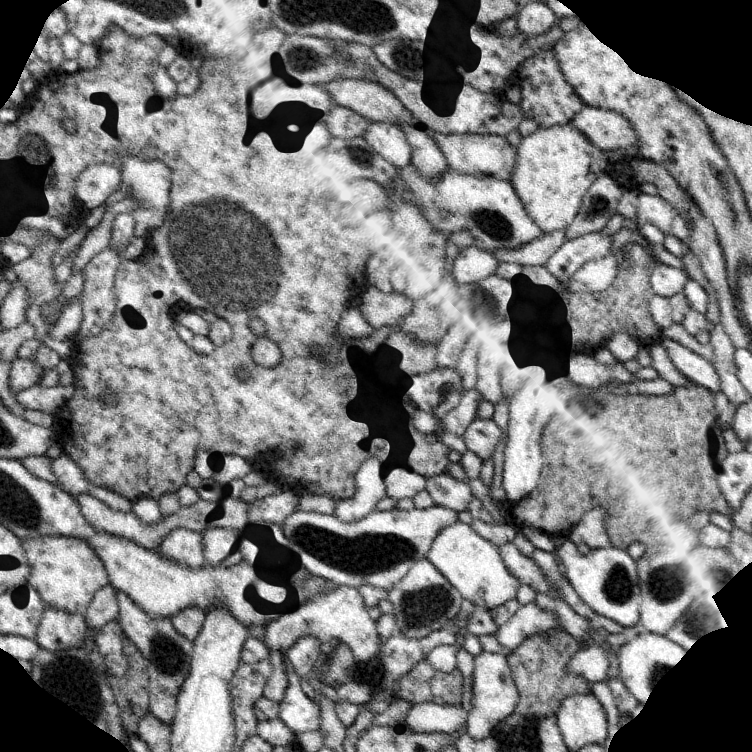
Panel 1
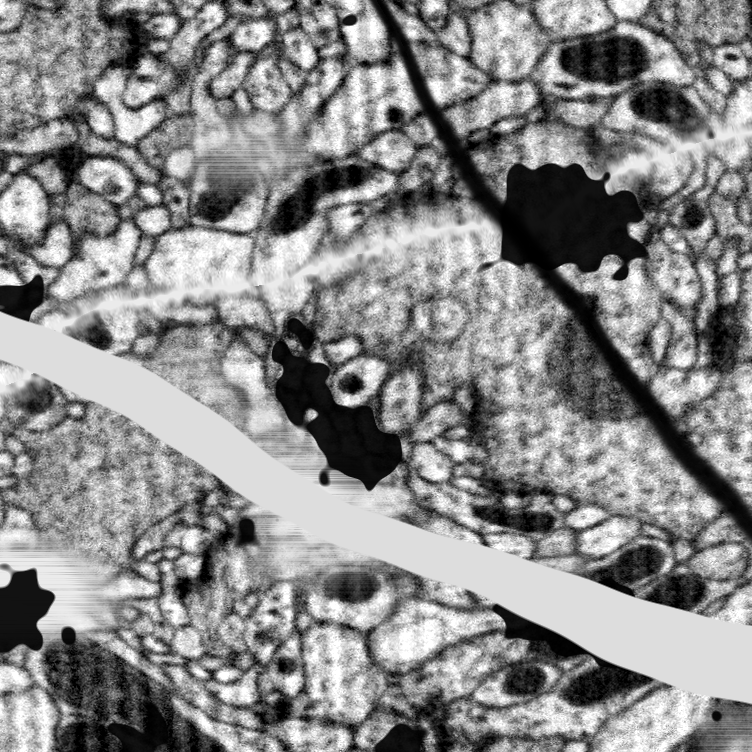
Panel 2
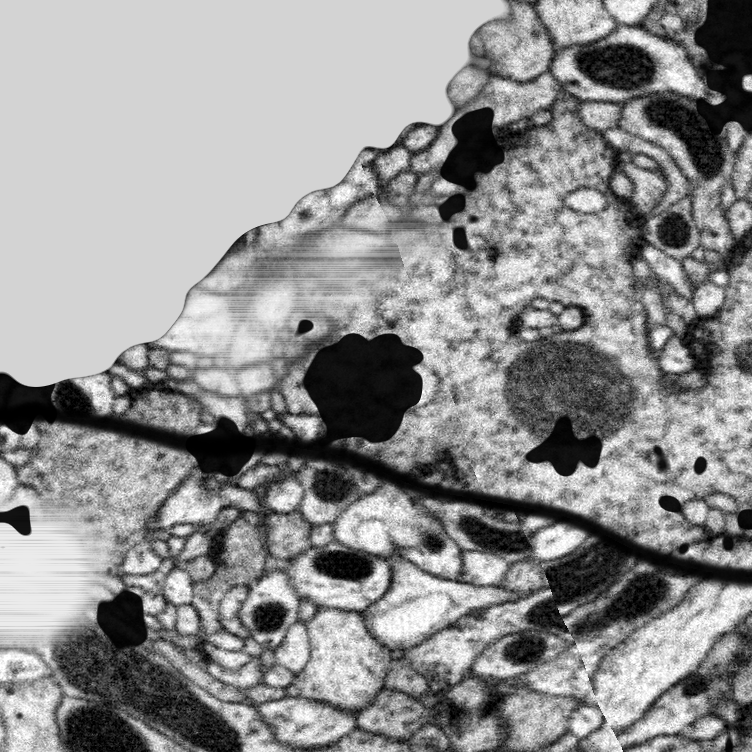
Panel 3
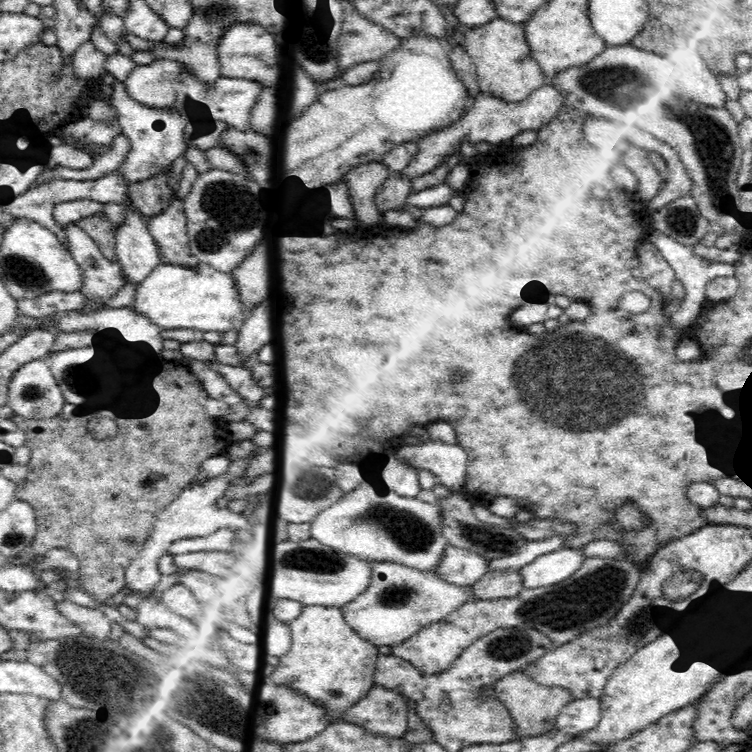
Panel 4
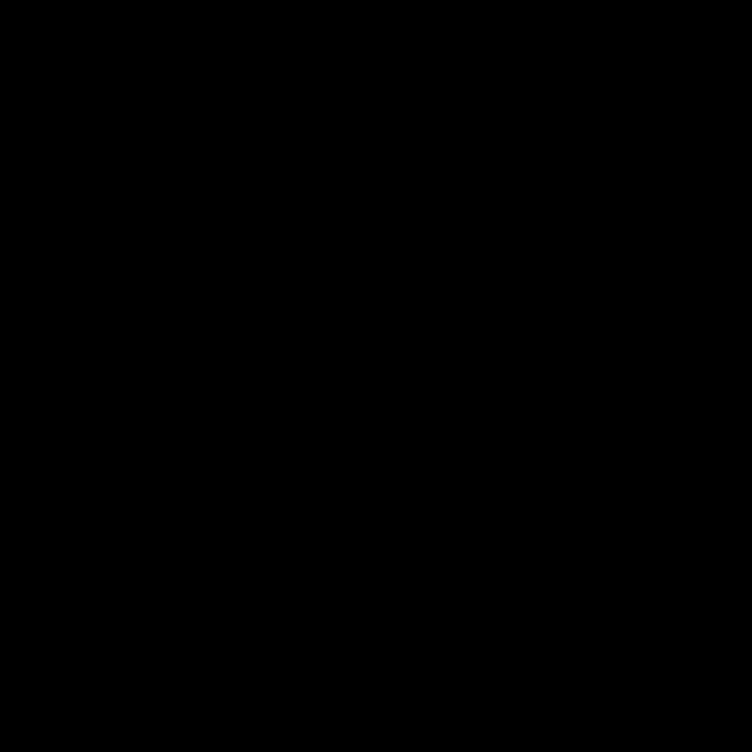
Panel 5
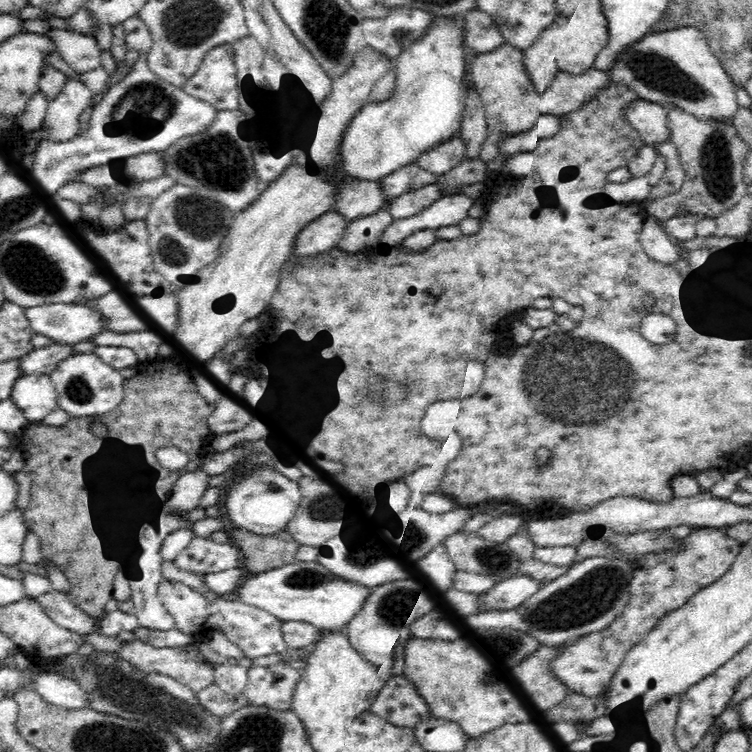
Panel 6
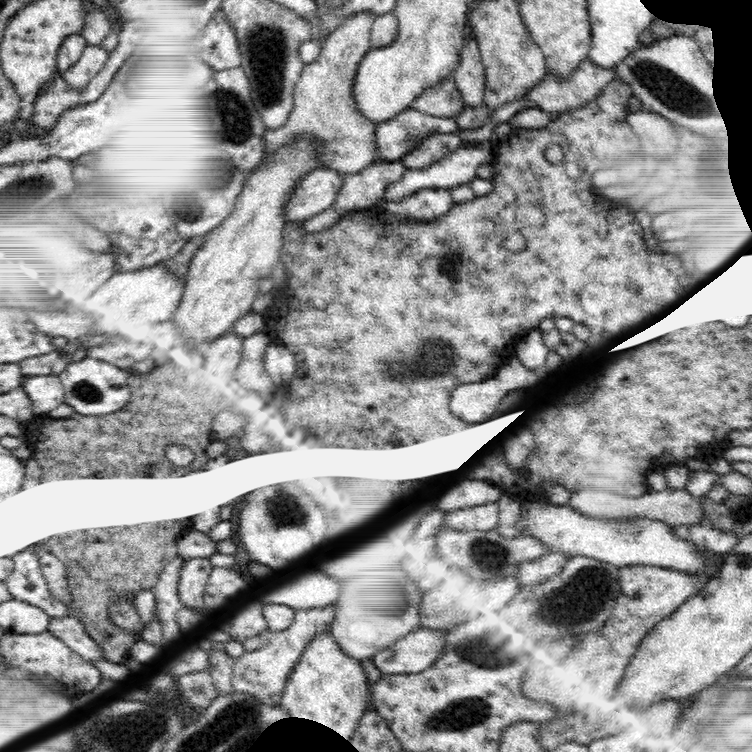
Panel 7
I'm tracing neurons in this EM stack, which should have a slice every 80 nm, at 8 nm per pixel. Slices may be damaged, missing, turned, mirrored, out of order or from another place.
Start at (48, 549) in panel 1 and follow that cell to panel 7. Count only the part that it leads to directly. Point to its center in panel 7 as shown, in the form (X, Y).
(512, 57)

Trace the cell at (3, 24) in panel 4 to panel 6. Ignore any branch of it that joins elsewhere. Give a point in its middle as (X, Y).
(12, 72)

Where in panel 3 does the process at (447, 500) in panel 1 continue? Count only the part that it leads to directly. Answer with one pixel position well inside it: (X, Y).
(251, 379)

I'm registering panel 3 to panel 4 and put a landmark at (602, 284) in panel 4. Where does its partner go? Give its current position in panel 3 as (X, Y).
(593, 295)

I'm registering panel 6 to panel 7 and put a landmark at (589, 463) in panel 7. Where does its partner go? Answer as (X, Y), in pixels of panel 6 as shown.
(613, 472)

